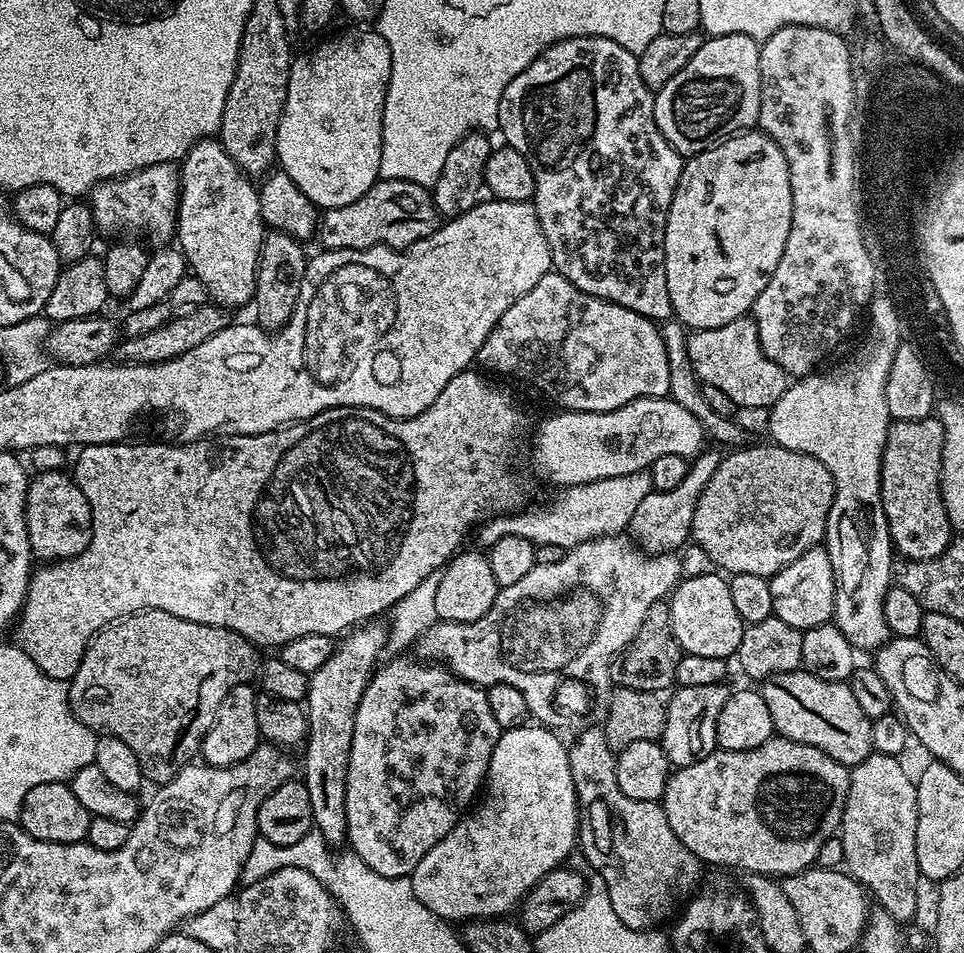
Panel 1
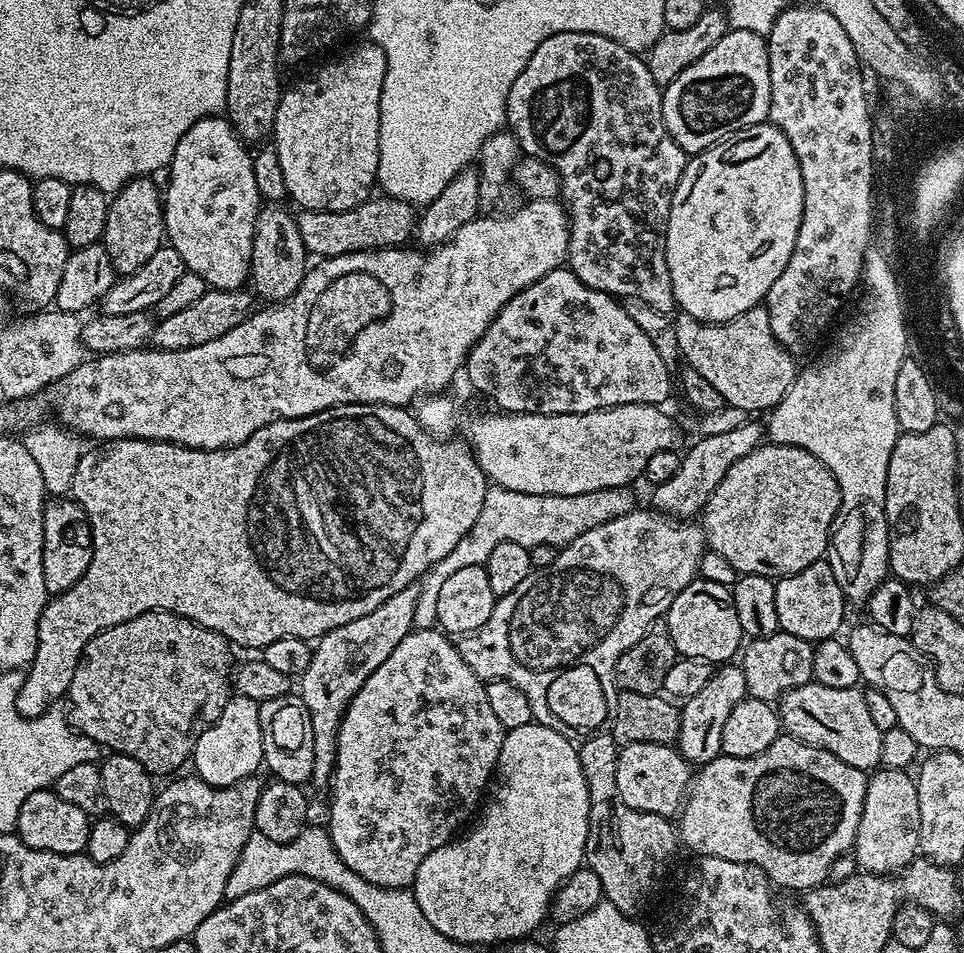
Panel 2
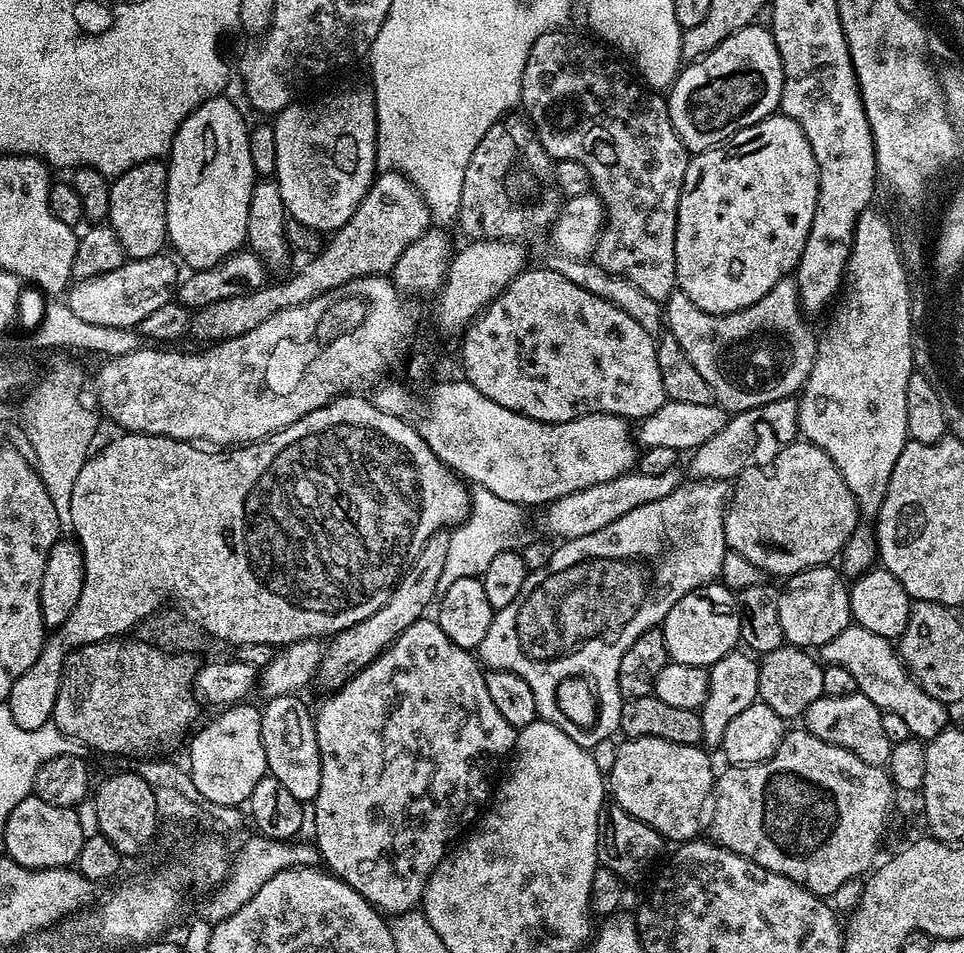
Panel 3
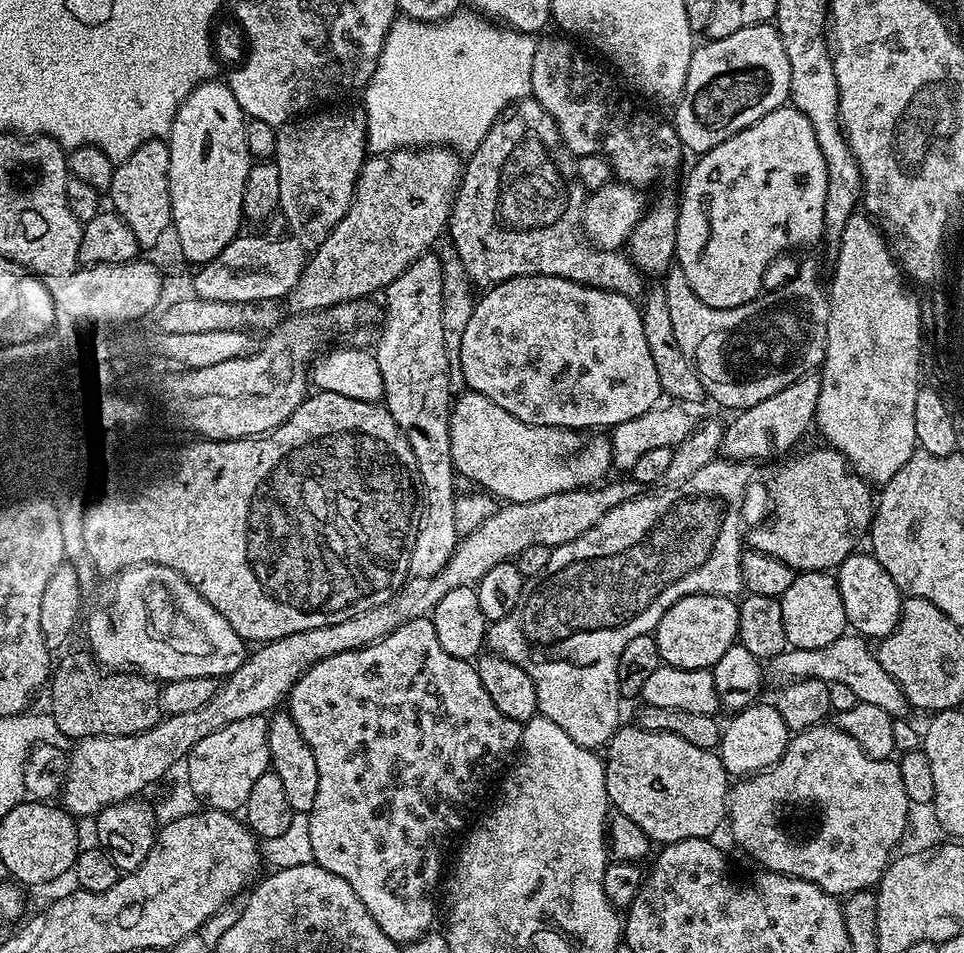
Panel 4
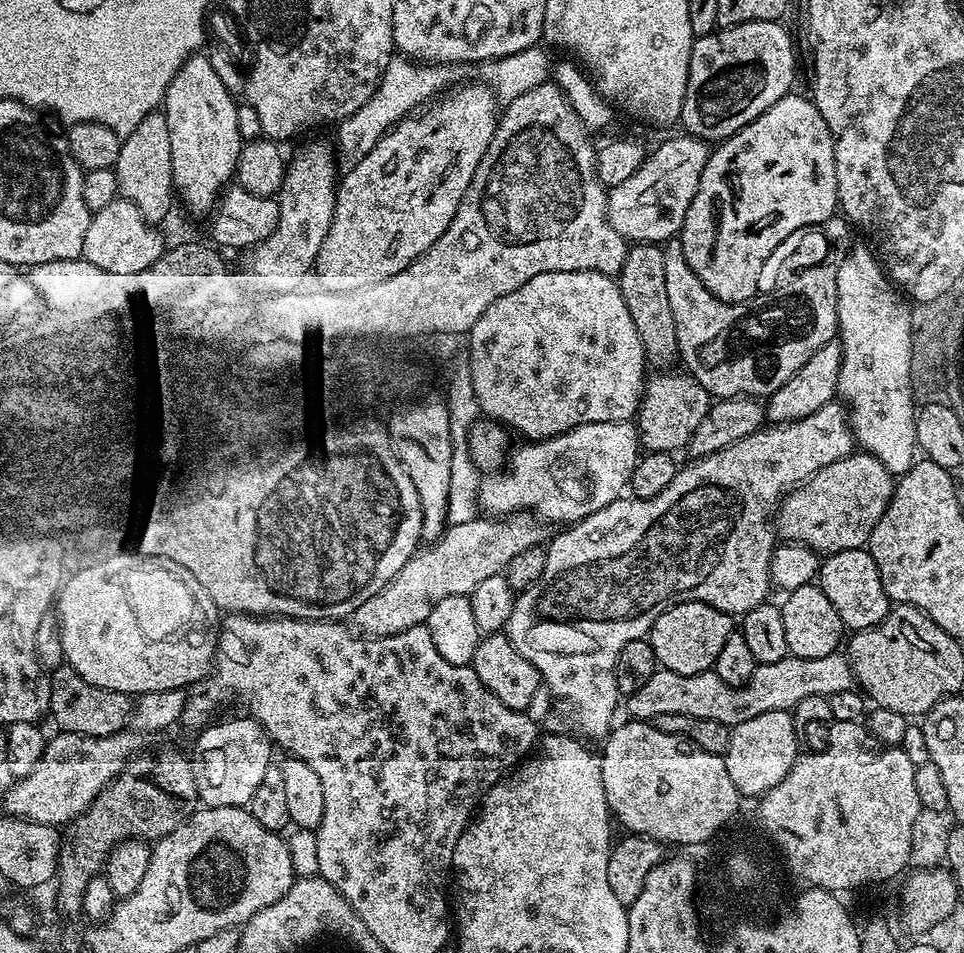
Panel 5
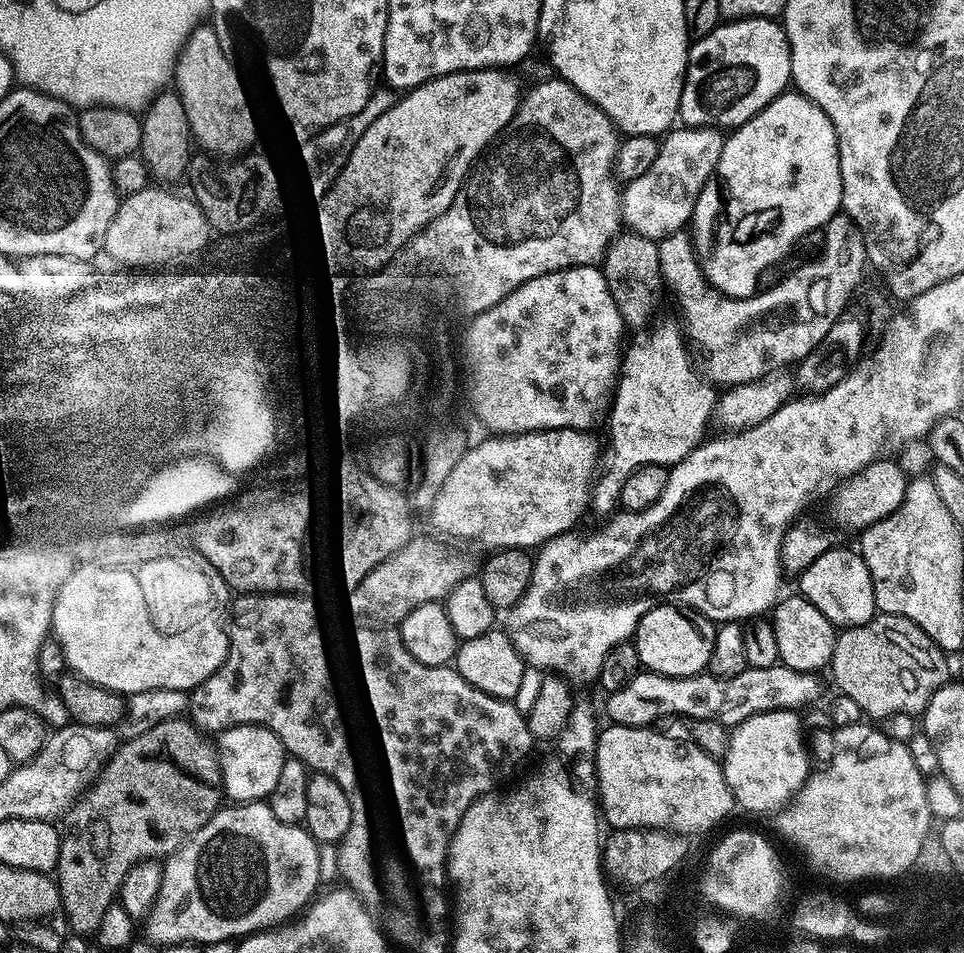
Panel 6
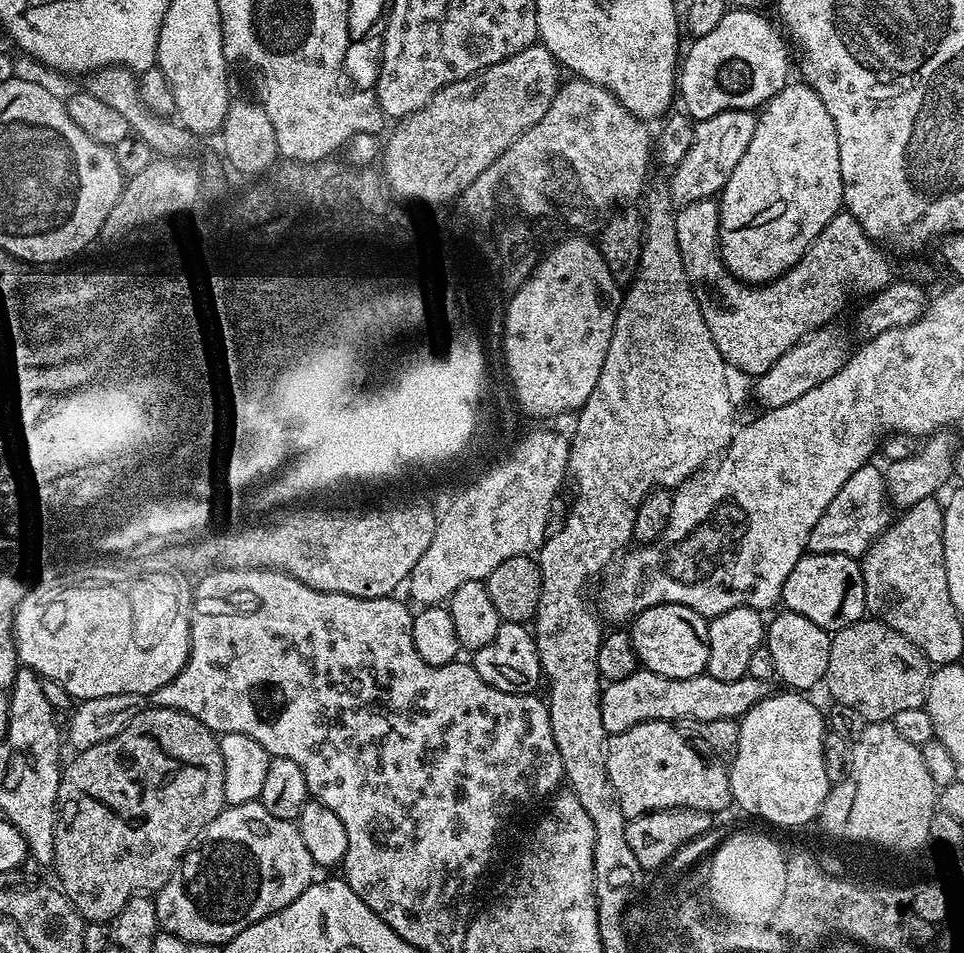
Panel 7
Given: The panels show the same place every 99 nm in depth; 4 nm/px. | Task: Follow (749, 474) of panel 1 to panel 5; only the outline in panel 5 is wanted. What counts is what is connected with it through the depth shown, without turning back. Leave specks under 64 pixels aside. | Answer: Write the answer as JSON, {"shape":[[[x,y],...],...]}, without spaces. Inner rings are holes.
{"shape":[[[863,450],[853,451],[851,456],[830,462],[830,466],[822,466],[822,470],[815,472],[805,483],[793,488],[781,499],[774,516],[775,535],[790,544],[804,544],[817,554],[863,548],[867,545],[874,526],[878,526],[878,518],[882,518],[890,502],[893,487],[893,473],[888,472],[886,466],[878,462],[878,458]]]}

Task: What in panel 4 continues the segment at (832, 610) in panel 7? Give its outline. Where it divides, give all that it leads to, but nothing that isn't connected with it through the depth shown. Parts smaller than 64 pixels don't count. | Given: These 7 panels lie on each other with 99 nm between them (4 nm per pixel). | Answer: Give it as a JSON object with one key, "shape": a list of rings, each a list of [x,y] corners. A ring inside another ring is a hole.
{"shape":[[[871,554],[847,556],[835,573],[838,590],[842,594],[842,606],[846,606],[846,618],[851,631],[865,638],[883,638],[891,634],[900,621],[902,593],[900,587],[886,574],[886,570]]]}

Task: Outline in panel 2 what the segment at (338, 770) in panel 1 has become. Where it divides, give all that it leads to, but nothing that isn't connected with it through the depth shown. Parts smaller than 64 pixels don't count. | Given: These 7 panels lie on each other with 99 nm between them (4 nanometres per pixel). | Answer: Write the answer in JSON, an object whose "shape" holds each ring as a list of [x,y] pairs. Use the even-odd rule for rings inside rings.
{"shape":[[[415,583],[398,590],[378,610],[370,610],[370,614],[362,614],[362,618],[354,618],[354,622],[346,622],[346,626],[338,626],[330,630],[326,635],[315,641],[310,658],[310,666],[306,666],[303,676],[298,680],[298,694],[304,700],[306,710],[310,710],[310,730],[314,730],[314,770],[310,781],[311,787],[324,788],[333,783],[336,774],[336,743],[340,733],[340,723],[344,718],[344,712],[350,706],[350,702],[362,690],[366,678],[394,654],[394,646],[402,642],[409,632],[413,631],[412,619],[414,618],[414,606],[418,606],[420,597],[420,584]]]}

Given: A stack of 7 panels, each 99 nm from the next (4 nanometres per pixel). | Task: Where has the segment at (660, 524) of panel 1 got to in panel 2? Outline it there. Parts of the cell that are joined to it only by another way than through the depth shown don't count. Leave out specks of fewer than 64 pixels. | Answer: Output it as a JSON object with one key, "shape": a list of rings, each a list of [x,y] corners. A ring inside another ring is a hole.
{"shape":[[[755,422],[738,426],[738,430],[729,430],[726,434],[700,436],[697,444],[688,453],[685,451],[681,455],[678,474],[674,474],[670,482],[662,482],[651,489],[651,507],[662,514],[674,515],[680,520],[691,519],[695,517],[692,516],[694,514],[699,515],[706,506],[710,494],[714,494],[714,486],[718,486],[722,478],[726,478],[726,470],[730,470],[730,466],[734,466],[738,458],[746,458],[746,454],[759,448],[765,436],[765,425]],[[664,496],[668,496],[668,500],[664,500]]]}

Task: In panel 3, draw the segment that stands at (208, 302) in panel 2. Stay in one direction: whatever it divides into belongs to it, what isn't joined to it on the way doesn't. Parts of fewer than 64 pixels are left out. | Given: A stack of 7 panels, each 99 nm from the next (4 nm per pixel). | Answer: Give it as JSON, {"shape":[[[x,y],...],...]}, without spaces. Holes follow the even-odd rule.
{"shape":[[[381,171],[373,179],[368,192],[362,198],[362,202],[354,210],[351,218],[335,232],[331,233],[332,240],[323,245],[320,251],[311,257],[312,260],[297,276],[284,280],[281,284],[269,283],[254,292],[243,292],[234,298],[222,298],[220,302],[210,302],[210,306],[199,309],[191,317],[190,336],[196,340],[205,340],[205,345],[219,344],[222,340],[233,340],[242,334],[250,334],[254,326],[262,326],[266,318],[278,314],[278,310],[286,310],[290,306],[298,306],[302,302],[310,302],[323,292],[334,290],[351,280],[357,280],[360,276],[382,276],[391,273],[392,267],[402,258],[402,250],[410,246],[423,232],[430,227],[430,215],[426,202],[419,194],[419,190],[400,172]]]}

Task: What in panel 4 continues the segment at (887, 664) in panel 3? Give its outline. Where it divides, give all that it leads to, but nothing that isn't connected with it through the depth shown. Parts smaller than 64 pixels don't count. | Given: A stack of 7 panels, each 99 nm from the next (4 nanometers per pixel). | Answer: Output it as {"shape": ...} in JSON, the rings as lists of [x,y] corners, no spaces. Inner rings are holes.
{"shape":[[[845,634],[838,637],[830,646],[822,646],[818,650],[802,650],[801,648],[789,647],[787,652],[778,654],[766,664],[766,676],[769,681],[777,680],[778,685],[784,686],[789,682],[806,679],[820,679],[829,684],[842,684],[850,686],[854,690],[857,701],[870,706],[882,706],[893,718],[900,718],[909,711],[908,699],[904,692],[882,670],[875,651],[870,647],[869,641],[859,634]]]}

